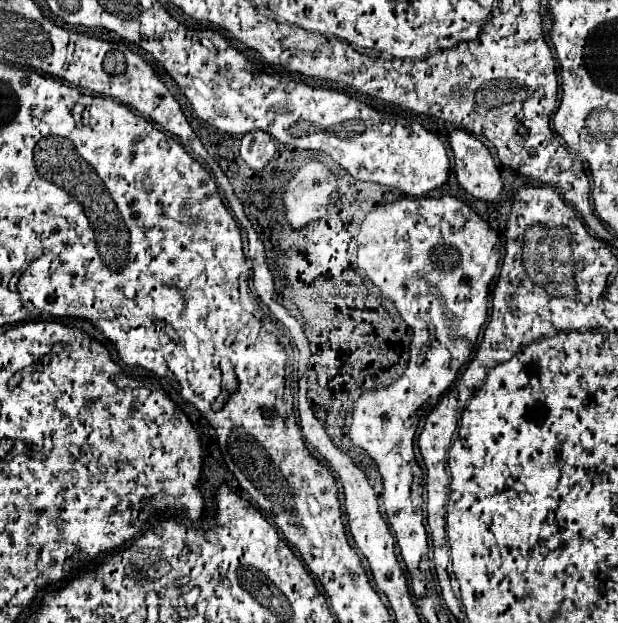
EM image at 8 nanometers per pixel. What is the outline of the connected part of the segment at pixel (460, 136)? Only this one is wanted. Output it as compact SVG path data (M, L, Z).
M460 129L450 133L450 147L454 151L458 183L478 199L498 203L504 193L504 179L488 147L474 135Z

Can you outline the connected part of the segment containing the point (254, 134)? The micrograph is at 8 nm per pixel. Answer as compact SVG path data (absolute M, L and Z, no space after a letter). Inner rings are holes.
M250 131L240 141L240 157L254 171L264 169L270 163L270 159L274 157L274 153L276 153L274 141L264 131Z

